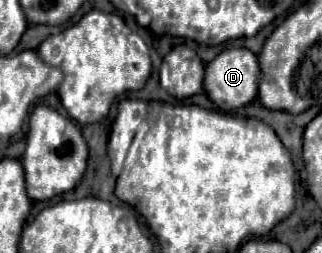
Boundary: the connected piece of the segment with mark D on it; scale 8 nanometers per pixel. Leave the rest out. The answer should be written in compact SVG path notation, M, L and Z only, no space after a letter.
M229 48L223 50L213 62L205 68L205 92L221 110L235 110L247 106L257 98L257 88L261 80L261 68L257 56L247 48Z

